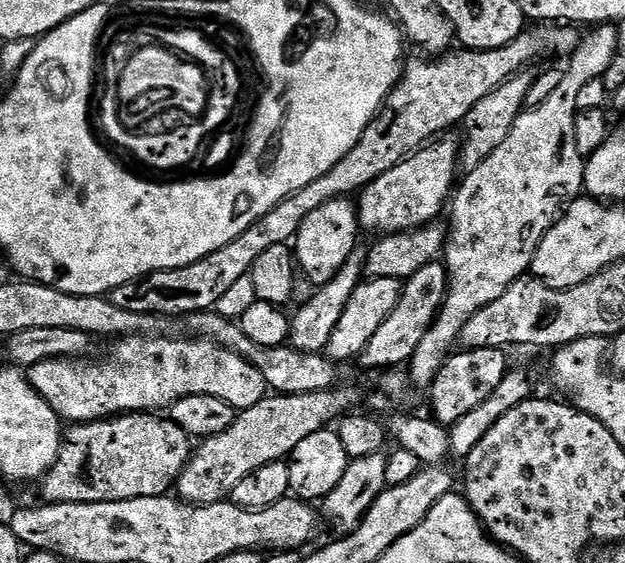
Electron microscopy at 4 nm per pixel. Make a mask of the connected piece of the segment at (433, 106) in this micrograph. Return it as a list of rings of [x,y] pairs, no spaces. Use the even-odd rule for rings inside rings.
[[[529,25],[519,33],[519,37],[515,37],[515,41],[507,41],[507,45],[499,49],[486,49],[485,51],[457,49],[438,59],[417,57],[421,59],[413,59],[410,63],[408,60],[404,64],[401,80],[397,82],[393,92],[385,100],[385,105],[380,113],[371,121],[371,125],[367,125],[367,129],[363,133],[363,137],[359,137],[355,149],[351,149],[351,153],[347,153],[347,157],[343,157],[343,161],[339,161],[339,165],[335,165],[335,169],[331,169],[331,173],[323,173],[323,177],[319,177],[319,181],[311,181],[311,185],[303,185],[303,189],[299,189],[291,197],[279,201],[279,205],[275,205],[275,209],[271,209],[263,217],[259,217],[259,221],[255,221],[247,230],[239,233],[239,237],[235,241],[223,245],[223,249],[219,249],[191,265],[183,265],[179,269],[170,271],[153,271],[150,275],[143,275],[135,281],[127,281],[127,285],[119,285],[107,296],[111,305],[115,305],[118,309],[127,309],[130,313],[168,315],[170,317],[194,315],[197,311],[214,310],[218,306],[216,303],[240,279],[244,280],[248,276],[249,272],[253,270],[255,261],[259,261],[261,254],[267,253],[267,249],[271,249],[271,245],[292,244],[297,238],[303,221],[307,221],[307,217],[311,217],[311,213],[315,213],[315,209],[319,209],[319,205],[327,205],[327,201],[356,196],[364,191],[367,185],[371,185],[379,177],[383,177],[383,173],[395,169],[395,165],[399,165],[403,160],[409,158],[414,151],[420,151],[430,141],[452,132],[449,130],[456,123],[457,126],[464,124],[467,113],[471,113],[471,109],[475,109],[475,105],[479,105],[479,101],[483,101],[483,97],[487,97],[495,89],[499,89],[499,85],[506,83],[513,75],[520,75],[529,69],[536,59],[549,59],[552,55],[562,55],[562,57],[572,55],[579,44],[577,31],[578,28],[573,25]]]

